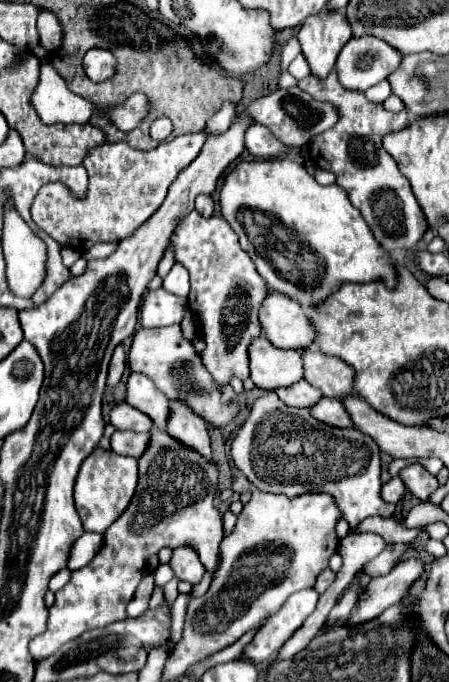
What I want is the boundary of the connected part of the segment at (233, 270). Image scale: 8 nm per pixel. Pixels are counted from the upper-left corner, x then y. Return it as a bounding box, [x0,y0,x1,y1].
[171,212,267,386]

